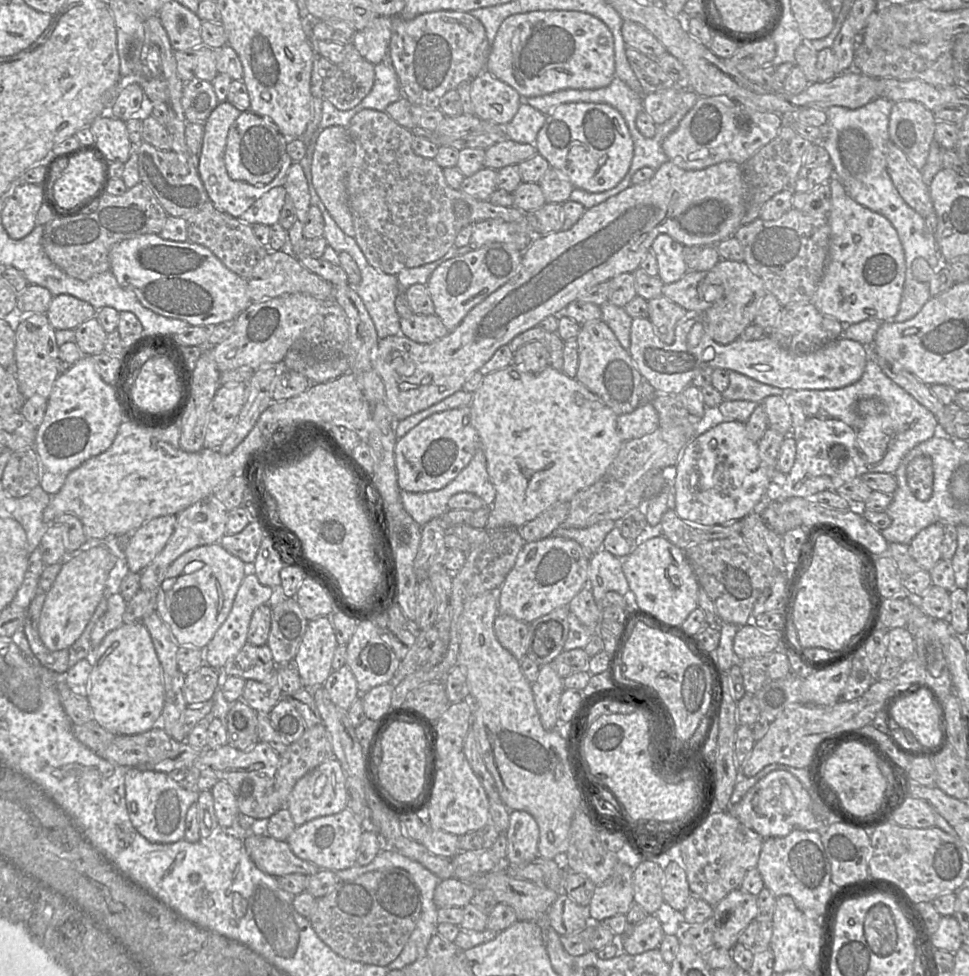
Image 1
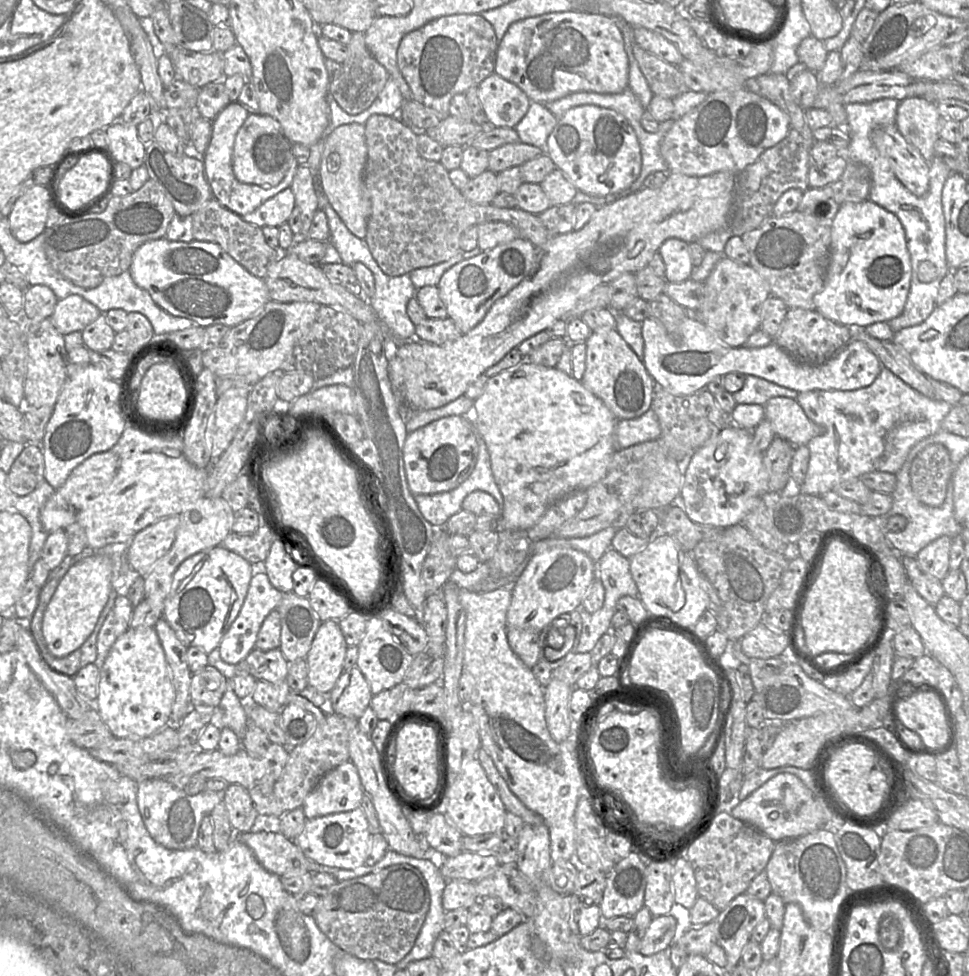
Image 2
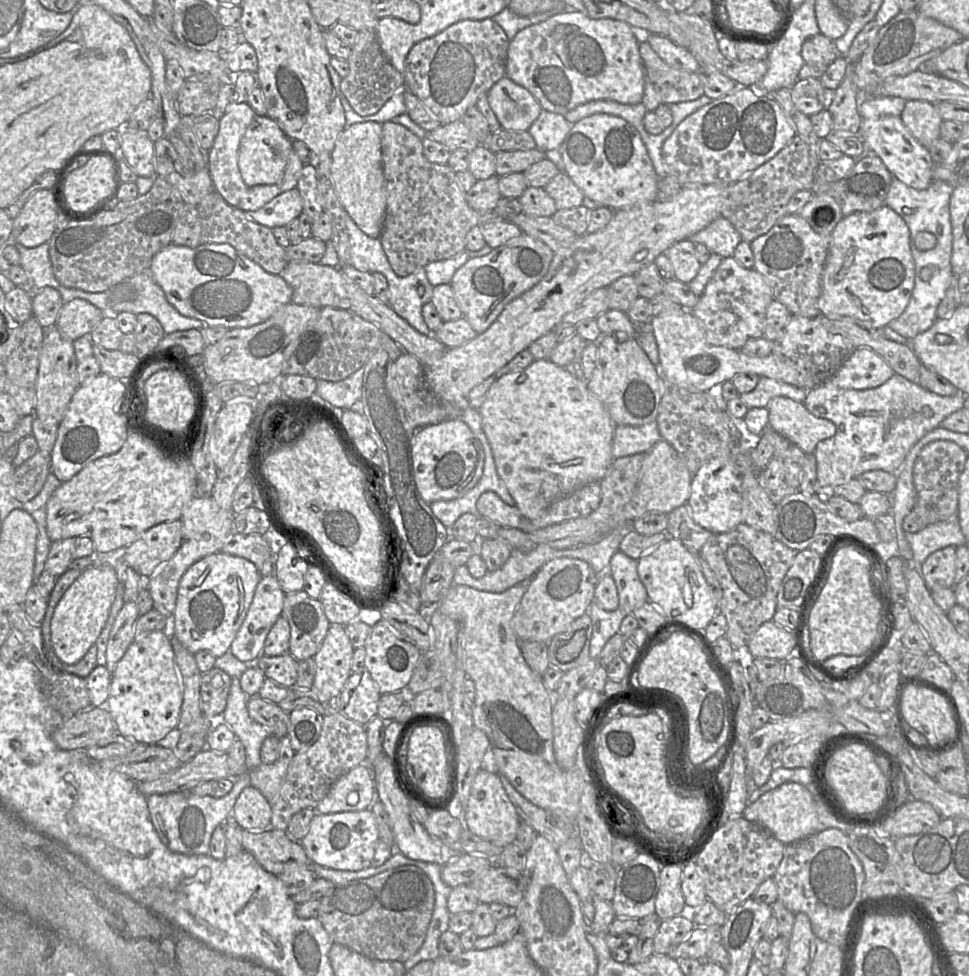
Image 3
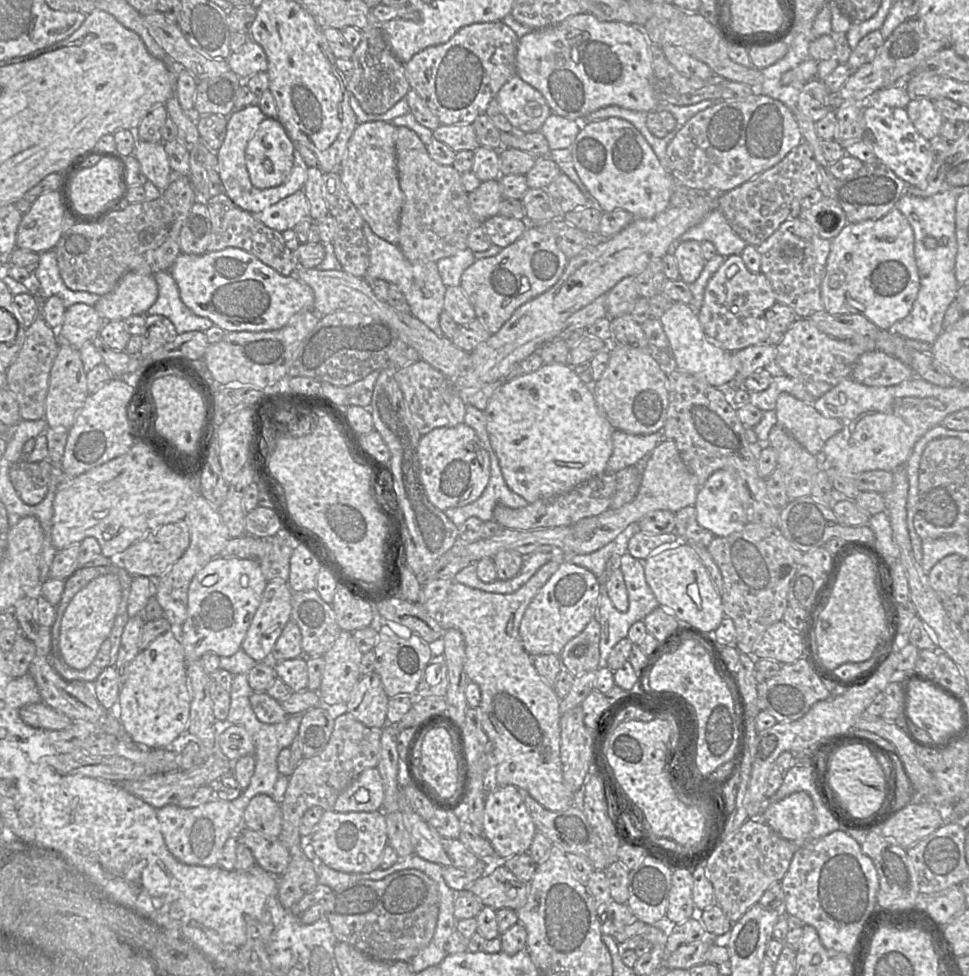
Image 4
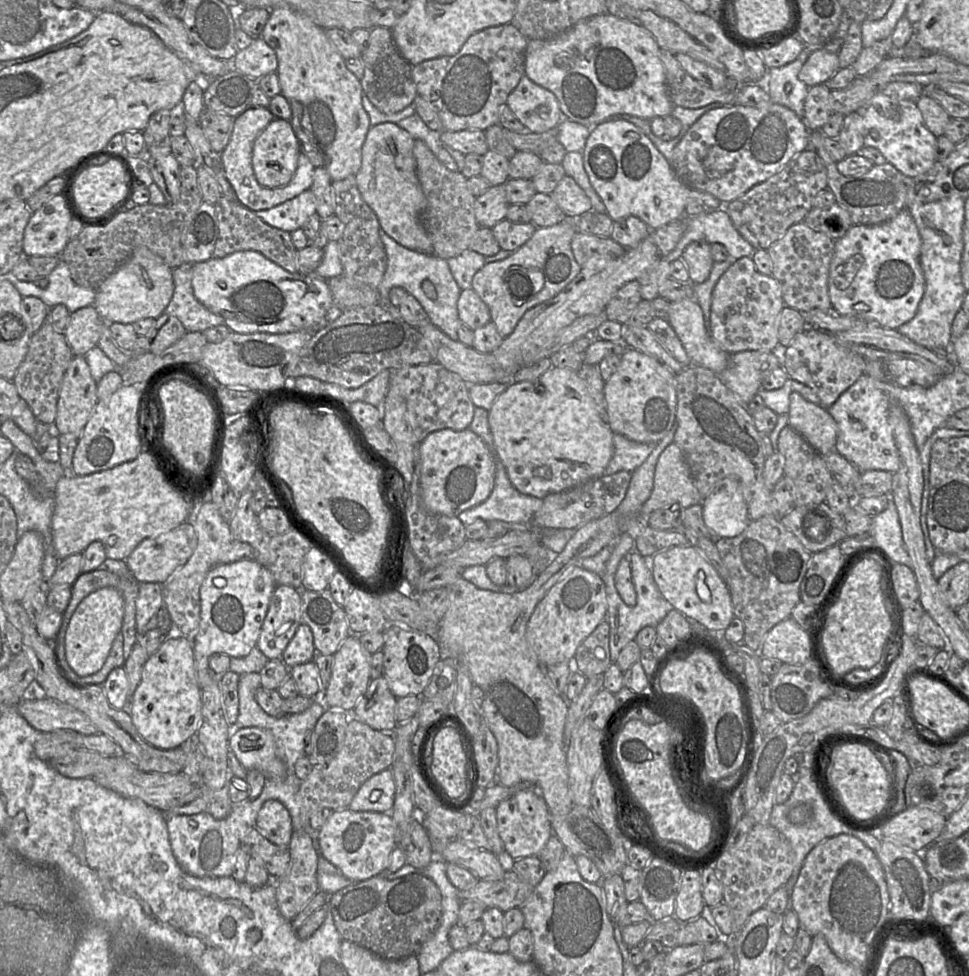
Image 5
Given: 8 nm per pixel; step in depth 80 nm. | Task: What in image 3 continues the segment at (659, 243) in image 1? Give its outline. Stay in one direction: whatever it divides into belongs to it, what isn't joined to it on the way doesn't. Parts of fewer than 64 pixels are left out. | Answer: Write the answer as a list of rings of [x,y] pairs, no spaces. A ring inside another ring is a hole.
[[[682,240],[665,251],[673,267],[674,279],[689,284],[698,274],[701,263],[695,255],[695,244]]]

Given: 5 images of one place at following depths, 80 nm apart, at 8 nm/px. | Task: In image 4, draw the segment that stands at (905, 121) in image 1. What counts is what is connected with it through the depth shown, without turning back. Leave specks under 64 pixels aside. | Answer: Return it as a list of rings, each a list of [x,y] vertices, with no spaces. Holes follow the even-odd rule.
[[[928,98],[912,99],[907,104],[906,111],[918,133],[925,139],[930,141],[940,135],[944,118],[932,100]]]

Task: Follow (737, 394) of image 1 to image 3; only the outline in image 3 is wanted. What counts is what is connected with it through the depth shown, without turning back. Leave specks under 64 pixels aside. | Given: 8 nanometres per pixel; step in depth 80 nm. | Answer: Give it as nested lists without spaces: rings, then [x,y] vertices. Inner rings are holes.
[[[760,377],[757,386],[750,392],[740,394],[740,400],[750,408],[766,407],[777,396],[784,396],[803,403],[807,390],[780,380]]]

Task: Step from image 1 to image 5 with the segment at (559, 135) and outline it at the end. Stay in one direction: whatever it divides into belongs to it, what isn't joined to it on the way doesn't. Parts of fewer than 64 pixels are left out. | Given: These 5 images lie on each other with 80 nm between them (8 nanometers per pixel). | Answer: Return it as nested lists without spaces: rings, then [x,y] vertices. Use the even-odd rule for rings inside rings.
[[[610,119],[592,127],[581,154],[590,183],[614,221],[635,216],[656,229],[685,217],[689,202],[697,201],[714,210],[724,208],[713,195],[683,183],[649,137],[624,119]]]

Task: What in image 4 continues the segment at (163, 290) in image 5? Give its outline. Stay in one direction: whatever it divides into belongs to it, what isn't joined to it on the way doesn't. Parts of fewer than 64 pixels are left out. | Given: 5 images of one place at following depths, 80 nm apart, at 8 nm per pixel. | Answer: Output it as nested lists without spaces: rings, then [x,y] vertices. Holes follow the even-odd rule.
[[[128,272],[119,280],[111,292],[100,296],[94,308],[105,321],[123,321],[133,315],[146,314],[147,310],[157,300],[157,297],[158,285],[154,274]]]

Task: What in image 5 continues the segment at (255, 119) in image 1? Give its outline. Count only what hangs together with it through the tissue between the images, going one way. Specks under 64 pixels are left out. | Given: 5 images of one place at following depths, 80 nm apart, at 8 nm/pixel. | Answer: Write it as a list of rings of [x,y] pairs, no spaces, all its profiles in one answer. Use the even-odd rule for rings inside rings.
[[[273,119],[257,136],[252,148],[252,166],[258,183],[265,188],[280,188],[287,185],[297,169],[301,142],[289,120]]]

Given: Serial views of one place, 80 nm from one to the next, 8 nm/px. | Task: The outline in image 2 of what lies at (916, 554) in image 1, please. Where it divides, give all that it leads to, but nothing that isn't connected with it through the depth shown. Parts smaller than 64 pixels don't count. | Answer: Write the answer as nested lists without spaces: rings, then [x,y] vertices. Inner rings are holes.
[[[941,536],[922,548],[915,560],[924,574],[942,580],[950,569],[949,551],[951,539],[948,536]]]

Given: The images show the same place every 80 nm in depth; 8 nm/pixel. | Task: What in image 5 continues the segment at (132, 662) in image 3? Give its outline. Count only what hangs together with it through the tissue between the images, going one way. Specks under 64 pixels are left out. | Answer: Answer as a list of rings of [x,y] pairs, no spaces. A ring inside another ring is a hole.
[[[167,638],[146,660],[139,685],[126,708],[141,737],[150,745],[170,750],[198,731],[202,720],[201,692],[196,677],[192,641]]]

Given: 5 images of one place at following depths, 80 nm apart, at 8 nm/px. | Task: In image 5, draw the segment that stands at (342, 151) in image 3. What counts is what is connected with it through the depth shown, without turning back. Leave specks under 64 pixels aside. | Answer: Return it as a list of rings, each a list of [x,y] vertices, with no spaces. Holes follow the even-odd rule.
[[[396,123],[372,125],[362,146],[361,167],[355,179],[362,198],[375,212],[389,237],[408,249],[432,255],[432,241],[423,224],[427,202],[416,173],[414,140]]]

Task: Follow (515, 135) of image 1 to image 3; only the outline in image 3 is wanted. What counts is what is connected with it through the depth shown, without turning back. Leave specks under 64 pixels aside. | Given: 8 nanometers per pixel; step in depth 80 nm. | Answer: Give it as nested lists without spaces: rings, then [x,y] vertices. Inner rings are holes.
[[[542,110],[528,132],[535,140],[536,149],[545,152],[558,149],[572,126],[563,115]]]

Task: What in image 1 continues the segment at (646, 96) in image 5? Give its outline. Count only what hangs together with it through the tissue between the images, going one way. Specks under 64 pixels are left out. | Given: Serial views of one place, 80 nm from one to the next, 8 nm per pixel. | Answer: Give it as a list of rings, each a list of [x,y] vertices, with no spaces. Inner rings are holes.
[[[547,10],[511,15],[501,23],[491,44],[486,70],[514,88],[522,98],[565,89],[604,88],[616,77],[614,37],[604,22],[585,12]]]

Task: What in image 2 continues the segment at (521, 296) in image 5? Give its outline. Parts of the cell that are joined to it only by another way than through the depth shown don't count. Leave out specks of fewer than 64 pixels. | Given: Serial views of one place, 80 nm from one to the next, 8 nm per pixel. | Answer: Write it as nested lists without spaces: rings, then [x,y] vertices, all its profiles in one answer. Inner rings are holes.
[[[518,237],[481,254],[464,259],[448,269],[437,287],[448,317],[463,334],[477,326],[492,305],[523,279],[533,274],[539,263],[539,249],[529,240]]]

